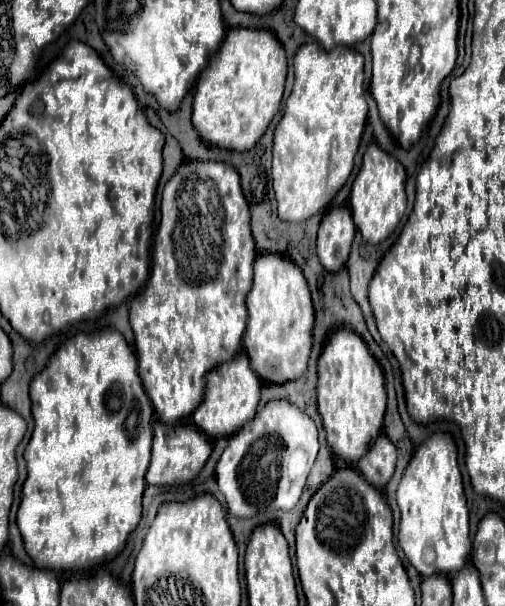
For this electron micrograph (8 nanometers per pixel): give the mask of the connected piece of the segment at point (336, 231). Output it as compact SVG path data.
M334 206L322 218L318 228L318 258L328 272L336 272L346 264L354 232L356 226L346 206Z

